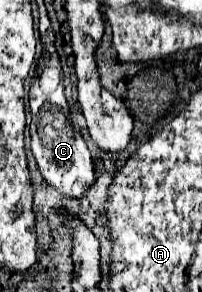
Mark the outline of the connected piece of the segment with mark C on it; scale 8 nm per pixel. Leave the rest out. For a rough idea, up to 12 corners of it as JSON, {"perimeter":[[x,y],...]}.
{"perimeter":[[30,86],[32,154],[68,198],[94,182],[64,86]]}

